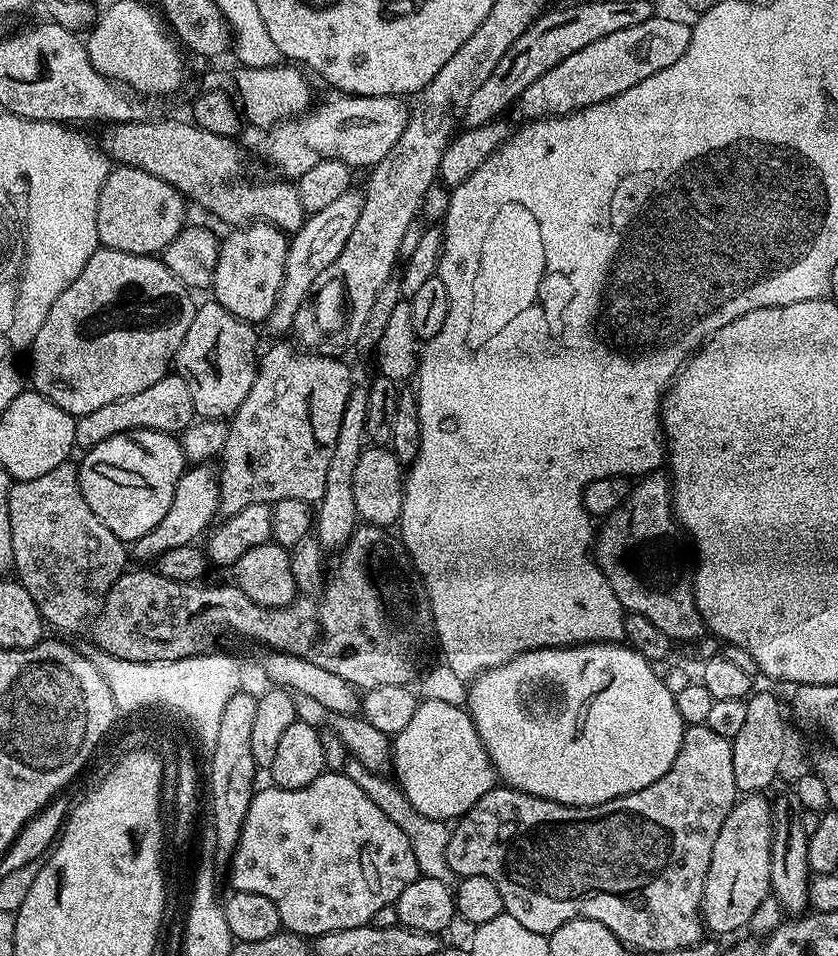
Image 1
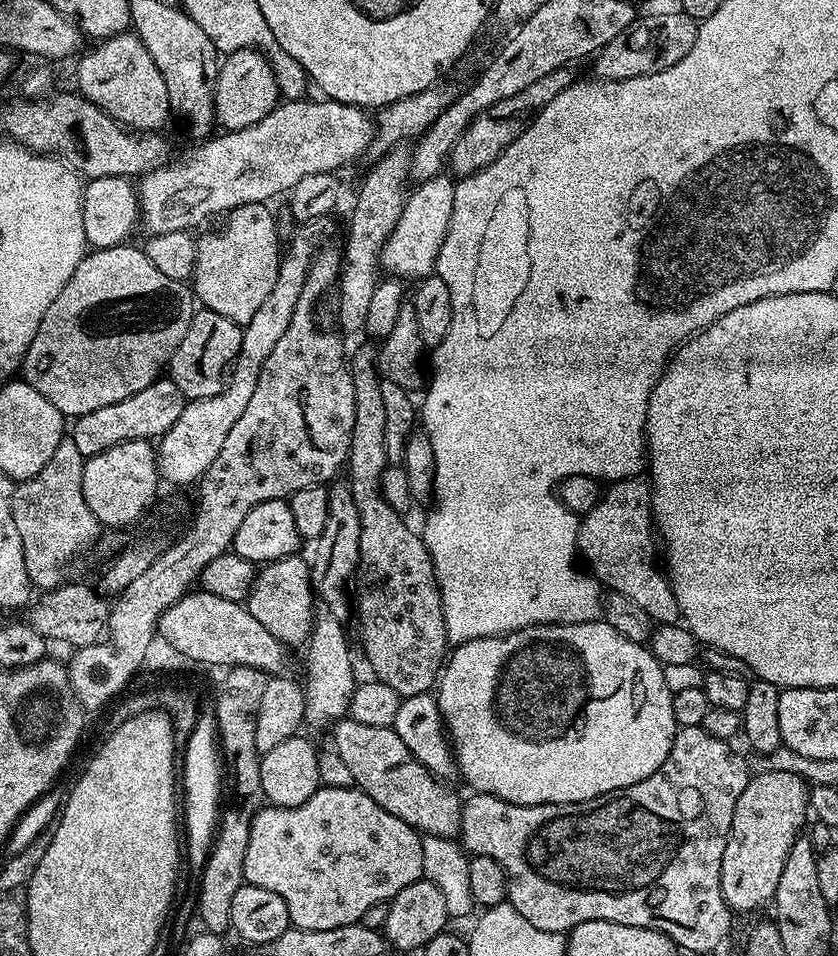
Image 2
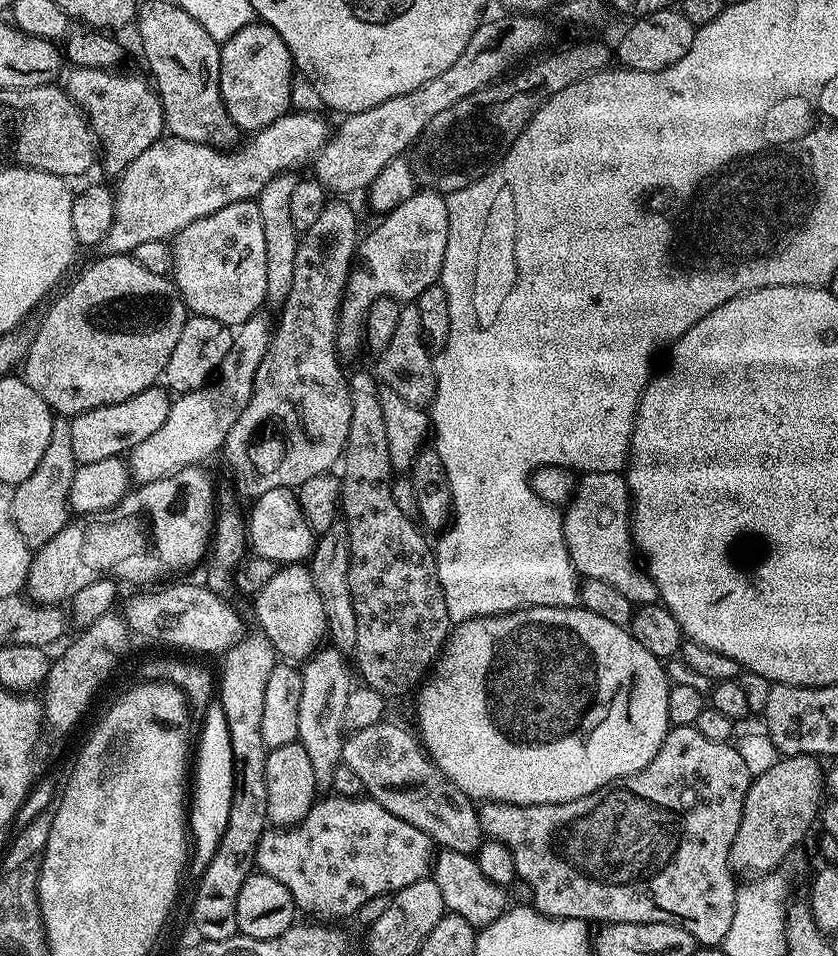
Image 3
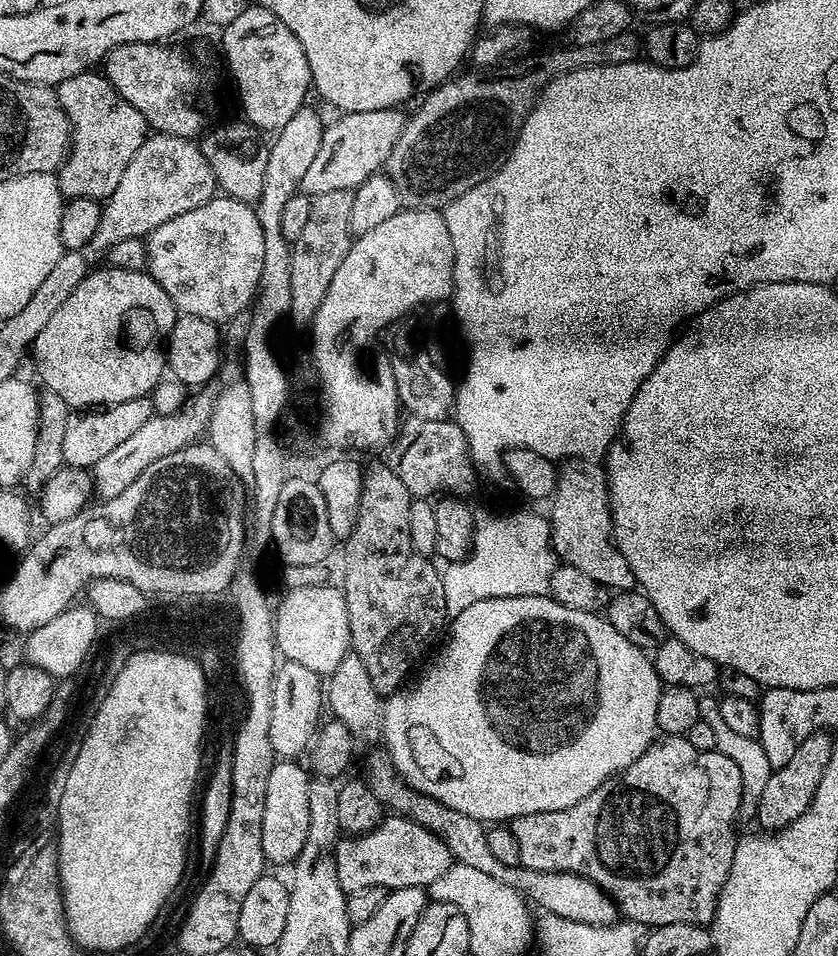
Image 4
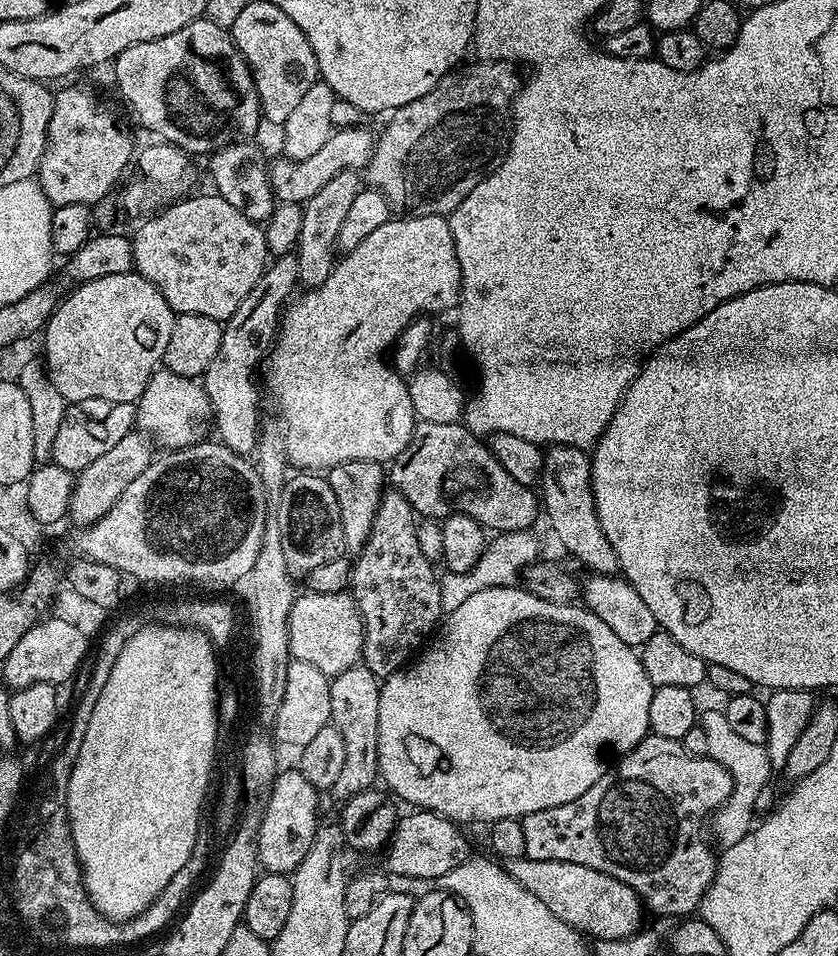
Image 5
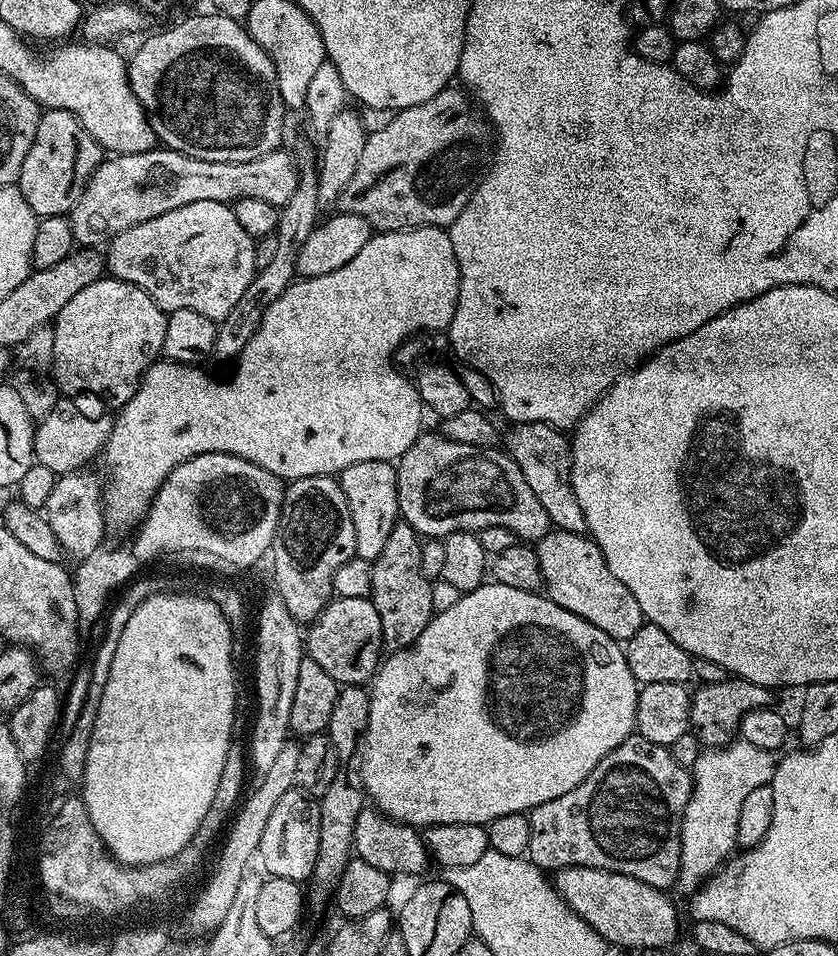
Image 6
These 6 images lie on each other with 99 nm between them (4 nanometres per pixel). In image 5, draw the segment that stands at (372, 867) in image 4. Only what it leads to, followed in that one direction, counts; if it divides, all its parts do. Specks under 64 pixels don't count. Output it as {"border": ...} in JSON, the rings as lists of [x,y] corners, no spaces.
{"border":[[[412,810],[409,813],[409,816],[401,815],[397,819],[396,830],[387,849],[392,868],[398,875],[436,882],[469,860],[468,840],[460,833],[463,831],[456,821],[447,820],[439,812]]]}

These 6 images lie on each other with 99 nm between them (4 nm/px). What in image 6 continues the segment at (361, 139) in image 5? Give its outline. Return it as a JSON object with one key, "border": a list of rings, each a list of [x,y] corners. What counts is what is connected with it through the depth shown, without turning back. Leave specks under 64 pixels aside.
{"border":[[[163,146],[138,154],[109,155],[101,160],[82,198],[78,198],[72,208],[70,219],[73,241],[85,248],[107,245],[118,234],[122,234],[122,230],[130,230],[130,226],[138,226],[142,222],[150,222],[150,218],[158,218],[158,214],[178,210],[178,206],[190,206],[190,202],[222,202],[231,206],[242,198],[258,198],[258,202],[270,202],[270,206],[279,210],[290,202],[290,196],[294,194],[300,177],[300,173],[296,171],[293,153],[284,151],[262,154],[262,158],[254,158],[250,162],[206,162],[202,158],[187,156]]]}

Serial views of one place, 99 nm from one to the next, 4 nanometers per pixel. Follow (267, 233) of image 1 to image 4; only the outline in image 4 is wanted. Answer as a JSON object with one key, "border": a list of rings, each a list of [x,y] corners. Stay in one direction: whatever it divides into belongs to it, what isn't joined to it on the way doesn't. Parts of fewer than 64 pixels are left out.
{"border":[[[217,194],[205,204],[194,210],[186,210],[168,222],[162,222],[153,232],[148,233],[144,246],[148,255],[146,271],[154,278],[154,282],[158,282],[158,286],[162,286],[162,290],[166,290],[166,294],[170,294],[170,302],[174,302],[177,313],[217,322],[235,321],[255,300],[266,250],[262,226],[256,213],[247,204]]]}

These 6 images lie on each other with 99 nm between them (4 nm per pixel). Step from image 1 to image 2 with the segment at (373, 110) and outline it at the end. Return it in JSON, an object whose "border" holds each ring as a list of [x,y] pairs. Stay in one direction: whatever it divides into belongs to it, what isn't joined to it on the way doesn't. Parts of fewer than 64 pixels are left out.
{"border":[[[319,98],[312,100],[284,100],[266,118],[254,122],[254,126],[239,128],[236,132],[225,131],[224,136],[213,135],[197,148],[184,152],[180,157],[150,170],[138,180],[138,220],[144,223],[145,233],[170,234],[174,230],[196,230],[203,220],[211,216],[227,214],[238,206],[263,204],[271,196],[283,197],[292,191],[301,178],[309,174],[339,173],[347,160],[352,160],[363,148],[369,147],[374,135],[374,120],[365,109],[337,100]]]}

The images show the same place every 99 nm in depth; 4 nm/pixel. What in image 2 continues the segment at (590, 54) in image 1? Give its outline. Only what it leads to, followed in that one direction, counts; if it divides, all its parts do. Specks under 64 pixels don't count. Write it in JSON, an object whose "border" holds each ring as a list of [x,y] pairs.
{"border":[[[681,10],[675,12],[656,12],[653,16],[641,15],[618,38],[606,42],[606,46],[595,53],[595,75],[601,80],[625,80],[635,76],[645,76],[666,70],[674,62],[682,62],[694,46],[697,21],[692,20]]]}

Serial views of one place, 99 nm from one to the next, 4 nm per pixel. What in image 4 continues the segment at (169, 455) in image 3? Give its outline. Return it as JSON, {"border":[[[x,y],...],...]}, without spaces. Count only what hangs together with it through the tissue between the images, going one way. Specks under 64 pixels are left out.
{"border":[[[196,400],[192,408],[190,404],[174,416],[153,415],[142,426],[138,426],[138,430],[134,430],[130,438],[125,438],[116,449],[110,450],[110,454],[103,456],[91,468],[90,475],[95,495],[97,497],[100,495],[101,501],[118,498],[118,494],[122,494],[122,490],[126,490],[126,486],[130,486],[130,482],[134,482],[134,478],[138,478],[138,474],[146,470],[146,466],[158,462],[158,458],[166,454],[174,454],[182,450],[188,444],[197,443],[212,419],[213,409],[209,401],[207,404],[204,400]]]}

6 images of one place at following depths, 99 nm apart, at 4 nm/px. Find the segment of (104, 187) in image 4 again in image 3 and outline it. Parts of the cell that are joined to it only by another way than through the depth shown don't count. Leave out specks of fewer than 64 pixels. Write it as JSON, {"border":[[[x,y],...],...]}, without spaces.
{"border":[[[79,66],[71,70],[73,72],[69,74],[66,83],[67,94],[84,113],[84,119],[96,135],[102,149],[105,174],[119,178],[126,166],[130,166],[130,162],[142,154],[142,150],[165,135],[164,108],[160,98],[147,79],[144,81],[138,76],[123,76],[120,70]]]}

